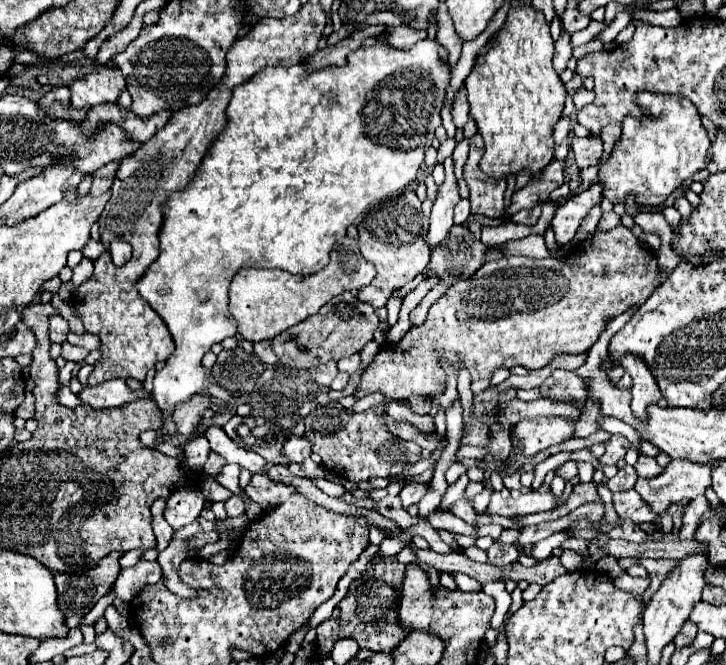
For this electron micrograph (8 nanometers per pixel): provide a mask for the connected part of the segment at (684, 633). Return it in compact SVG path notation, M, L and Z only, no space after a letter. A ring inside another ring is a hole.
M686 620L686 622L684 622L684 626L680 628L680 632L678 632L678 634L676 634L676 638L674 638L676 648L690 646L690 644L694 642L694 638L696 638L696 632L698 632L698 628L696 628L690 620Z

